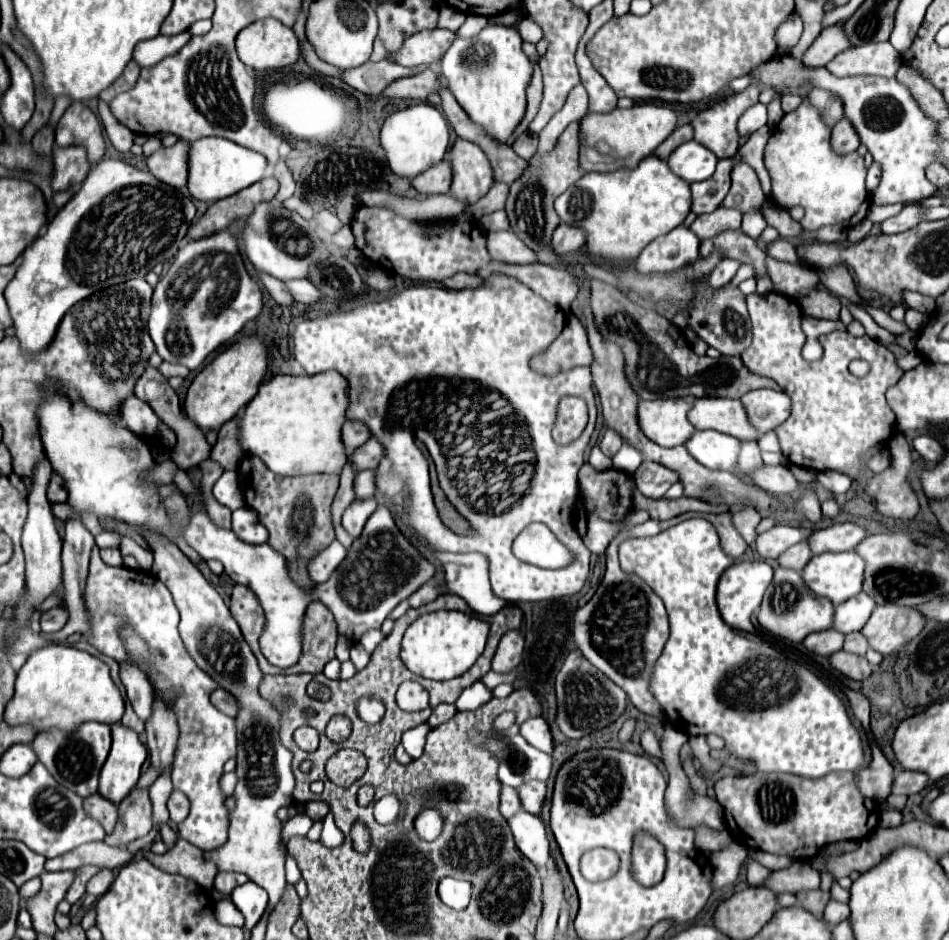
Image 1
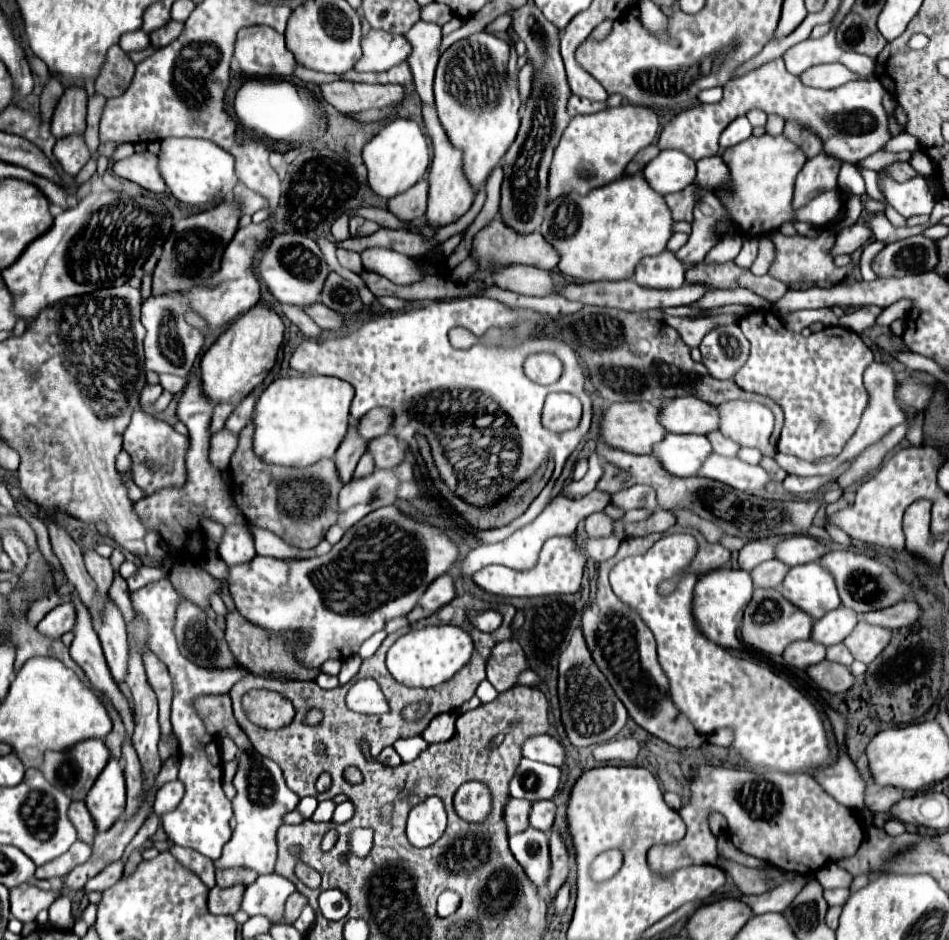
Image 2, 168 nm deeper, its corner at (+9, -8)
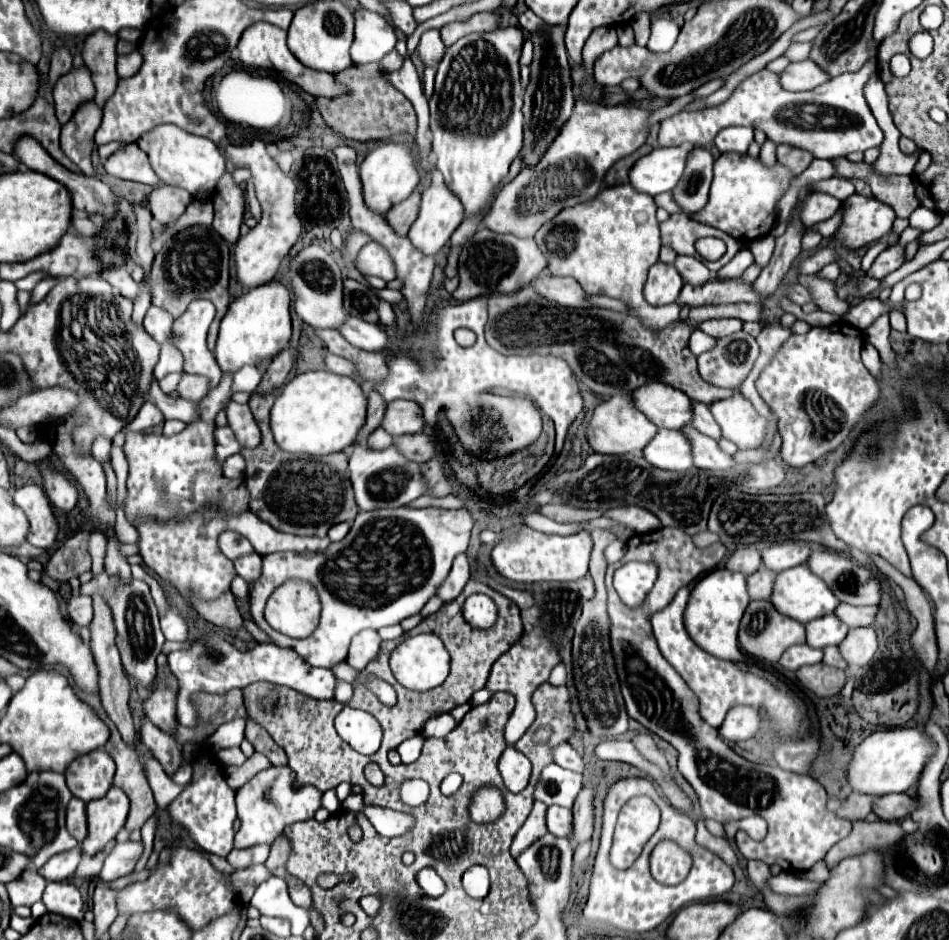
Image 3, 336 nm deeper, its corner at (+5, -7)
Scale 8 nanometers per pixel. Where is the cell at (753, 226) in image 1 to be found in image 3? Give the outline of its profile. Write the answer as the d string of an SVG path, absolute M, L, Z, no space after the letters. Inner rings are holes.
M671 215L669 221L661 223L661 239L663 239L663 245L673 247L677 253L685 253L685 255L699 257L699 253L695 249L695 241L697 239L703 239L703 237L717 237L717 239L725 241L725 245L727 245L727 251L725 251L725 255L719 261L713 263L713 261L703 259L705 267L715 275L741 249L741 243L737 239L733 239L731 235L727 235L727 233L715 229L715 227L697 223L693 219L689 221L689 217L683 217L683 215Z

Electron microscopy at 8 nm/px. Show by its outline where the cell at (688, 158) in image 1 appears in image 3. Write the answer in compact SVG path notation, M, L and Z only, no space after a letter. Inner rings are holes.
M691 145L653 149L649 155L641 157L629 173L631 185L637 191L659 195L663 191L673 191L683 177L683 169L687 165L687 157L691 153Z

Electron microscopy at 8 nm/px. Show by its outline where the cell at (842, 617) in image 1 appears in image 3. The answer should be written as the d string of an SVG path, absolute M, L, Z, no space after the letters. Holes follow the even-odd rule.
M825 615L821 619L815 619L807 623L805 629L807 629L807 645L817 649L839 645L849 631L849 627L843 625L843 621L839 621L839 617L835 615Z

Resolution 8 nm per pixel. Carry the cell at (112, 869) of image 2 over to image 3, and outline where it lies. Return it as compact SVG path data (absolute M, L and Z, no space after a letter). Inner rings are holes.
M133 841L117 843L113 847L113 851L105 857L99 879L101 881L115 881L123 875L129 875L135 869L135 863L139 861L141 853L143 853L141 843L133 843Z

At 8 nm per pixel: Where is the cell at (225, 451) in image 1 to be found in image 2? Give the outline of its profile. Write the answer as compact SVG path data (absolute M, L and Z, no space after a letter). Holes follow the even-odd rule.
M253 390L253 394L247 394L247 396L237 404L237 408L235 408L233 414L229 416L225 428L233 430L233 432L241 432L241 430L247 426L247 422L251 422L251 414L253 414L253 410L255 410L255 404L257 404L257 392Z

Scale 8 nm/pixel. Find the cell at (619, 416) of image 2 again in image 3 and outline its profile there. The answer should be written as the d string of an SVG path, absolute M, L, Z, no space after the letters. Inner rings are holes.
M615 395L607 401L603 401L595 411L589 421L587 429L587 439L589 445L597 453L609 453L609 455L623 455L623 453L633 453L633 451L643 451L651 437L655 437L659 429L635 407L635 401L627 395Z

